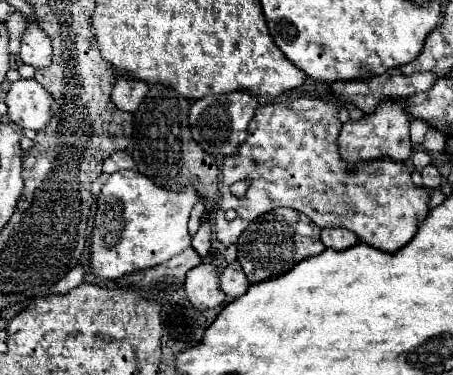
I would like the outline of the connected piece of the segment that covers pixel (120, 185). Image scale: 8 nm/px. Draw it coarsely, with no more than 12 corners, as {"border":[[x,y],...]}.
{"border":[[113,173],[97,199],[91,269],[149,269],[191,245],[193,185]]}

